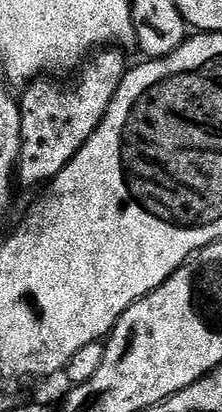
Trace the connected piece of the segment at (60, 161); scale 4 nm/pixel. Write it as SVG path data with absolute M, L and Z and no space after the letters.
M117 46L95 51L73 73L74 80L57 84L54 78L35 78L20 92L22 145L18 154L16 180L22 184L42 184L54 179L92 138L100 126L120 82L126 77L127 53Z

